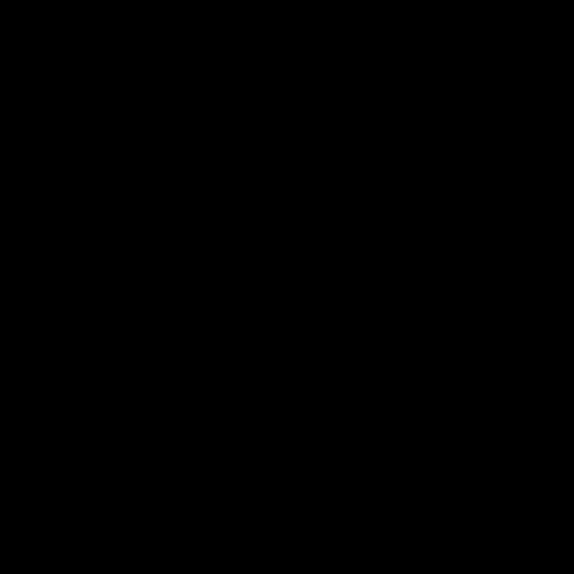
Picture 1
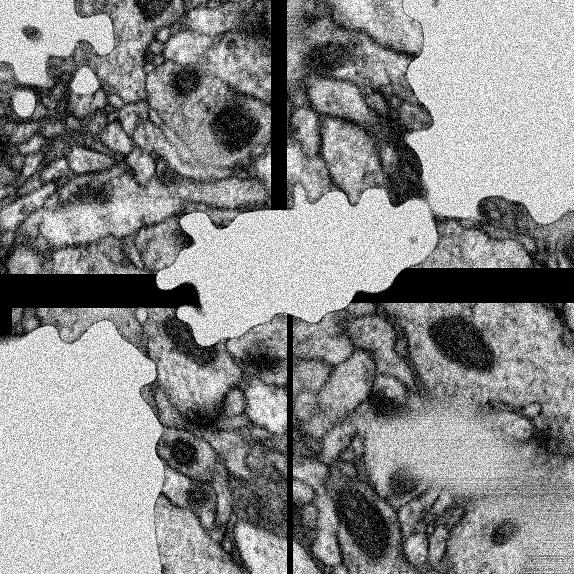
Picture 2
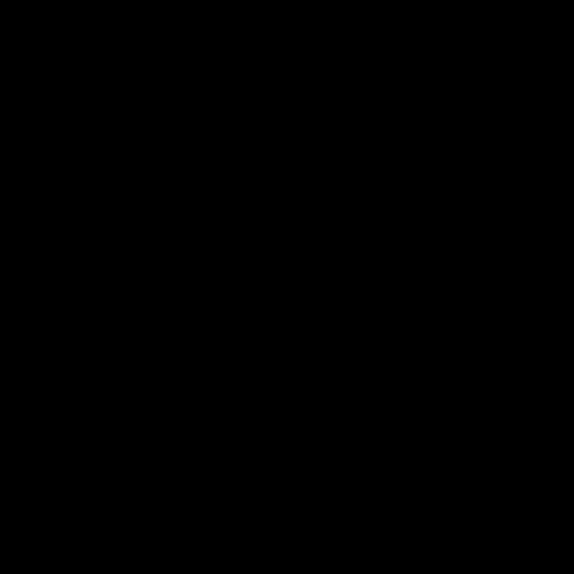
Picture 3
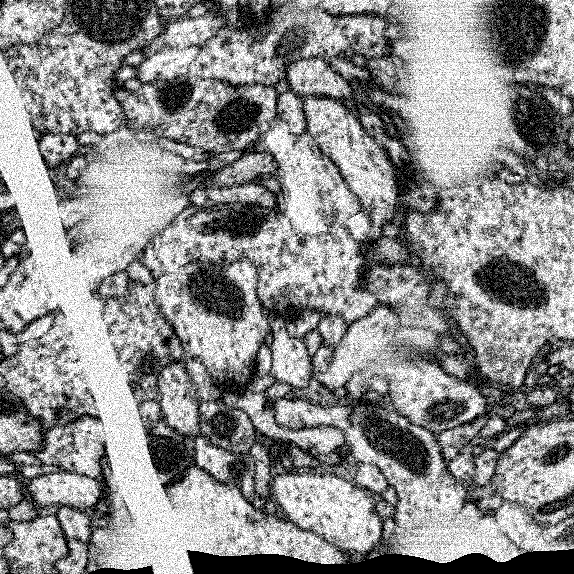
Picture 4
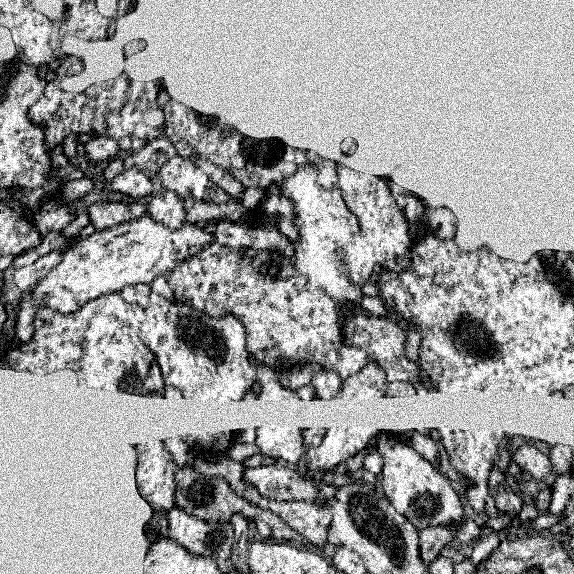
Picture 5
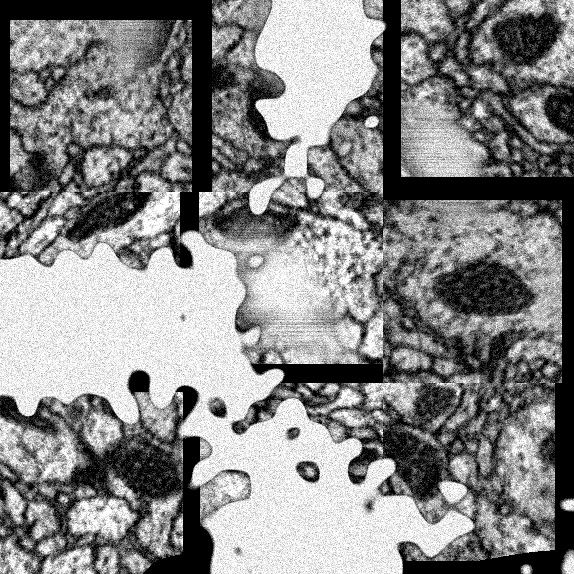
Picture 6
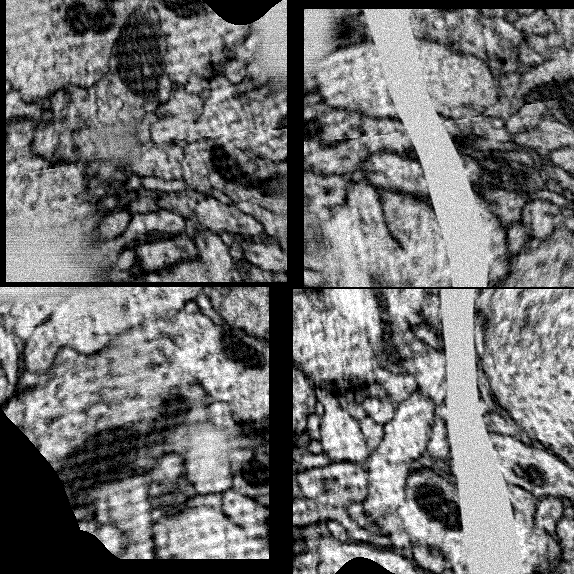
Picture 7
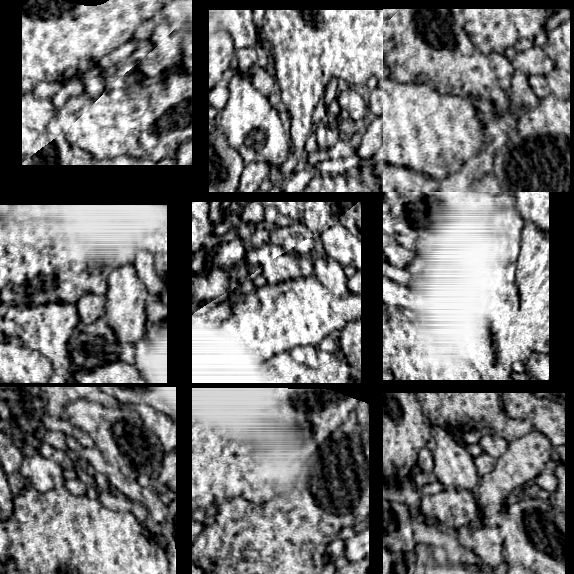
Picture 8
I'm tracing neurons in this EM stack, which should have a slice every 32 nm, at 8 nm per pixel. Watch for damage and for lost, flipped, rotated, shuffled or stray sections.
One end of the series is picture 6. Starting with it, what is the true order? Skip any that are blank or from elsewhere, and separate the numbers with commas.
6, 2, 4, 5, 8, 7

